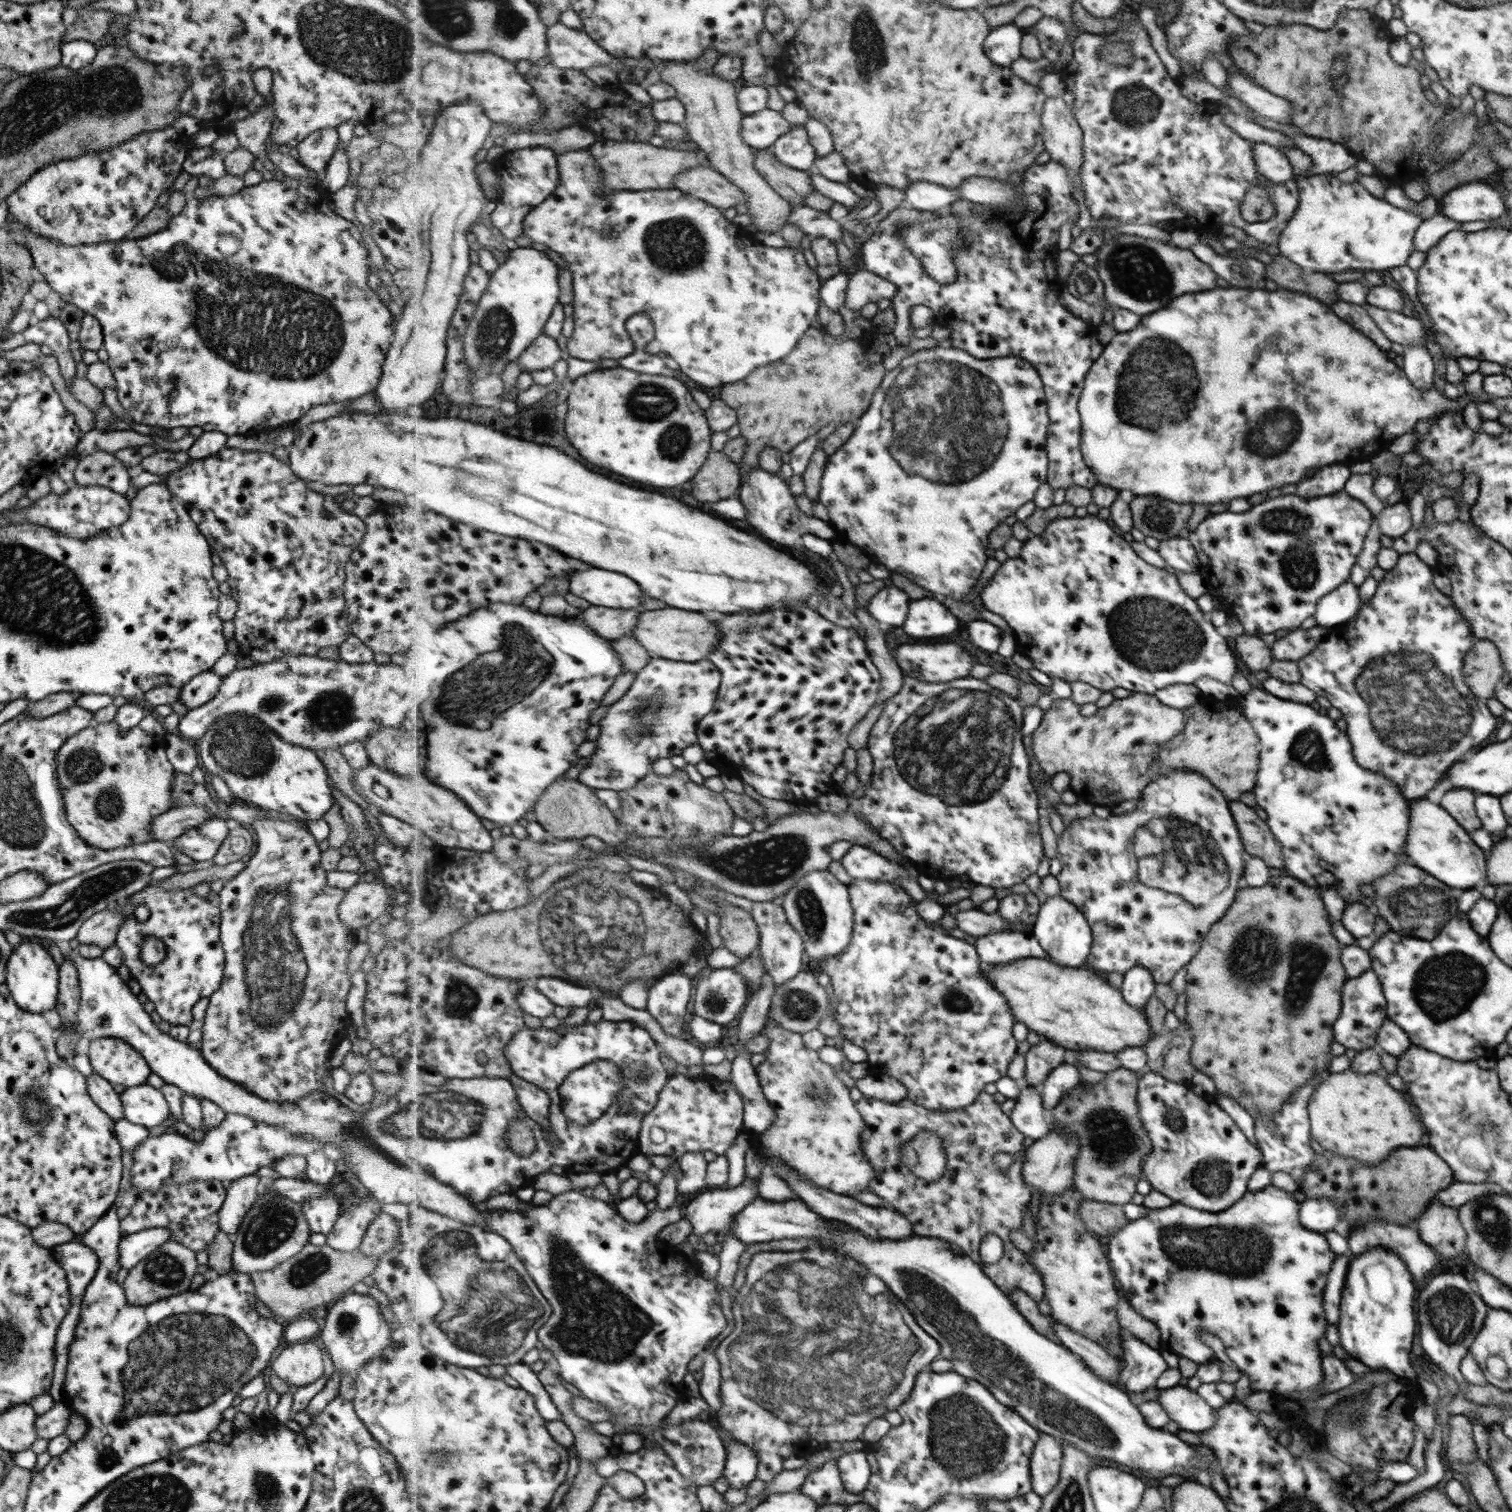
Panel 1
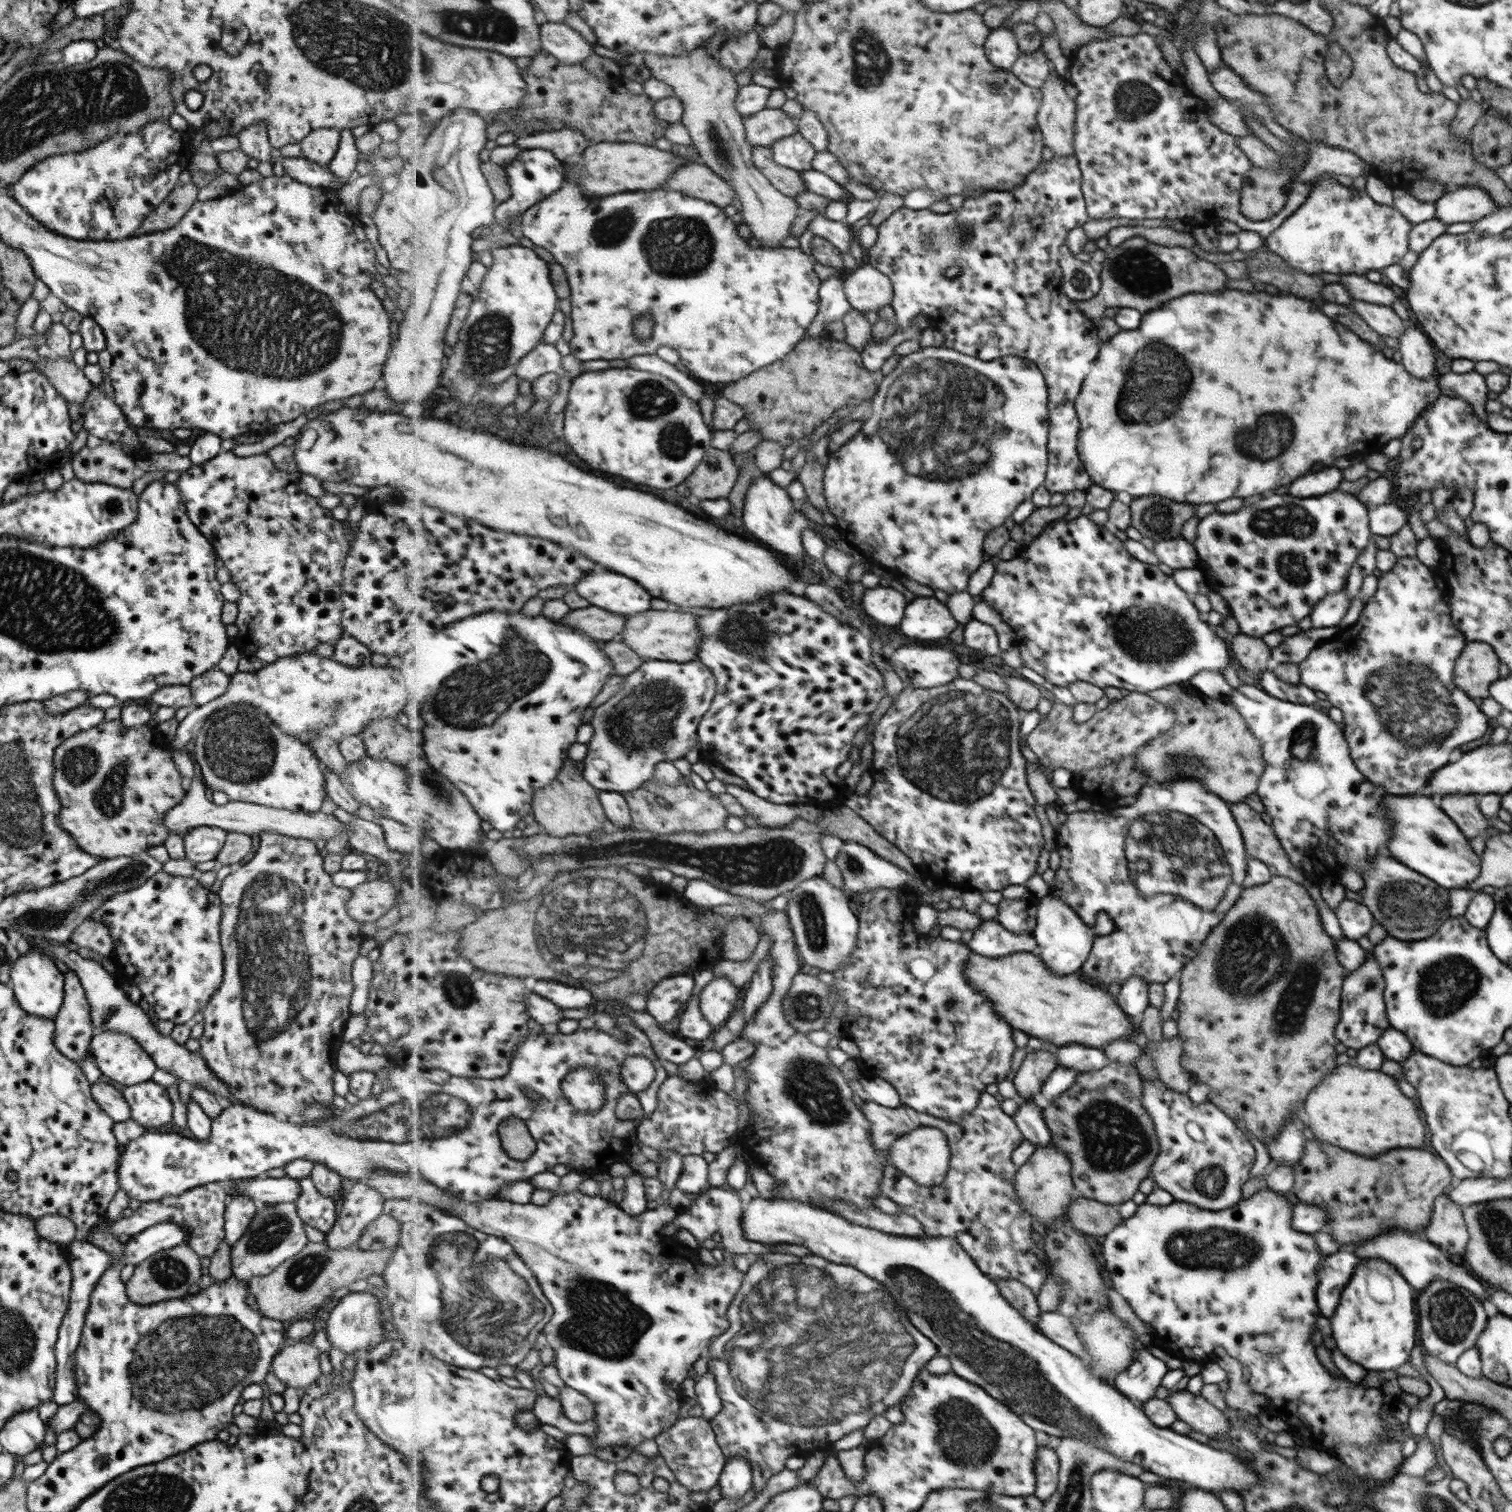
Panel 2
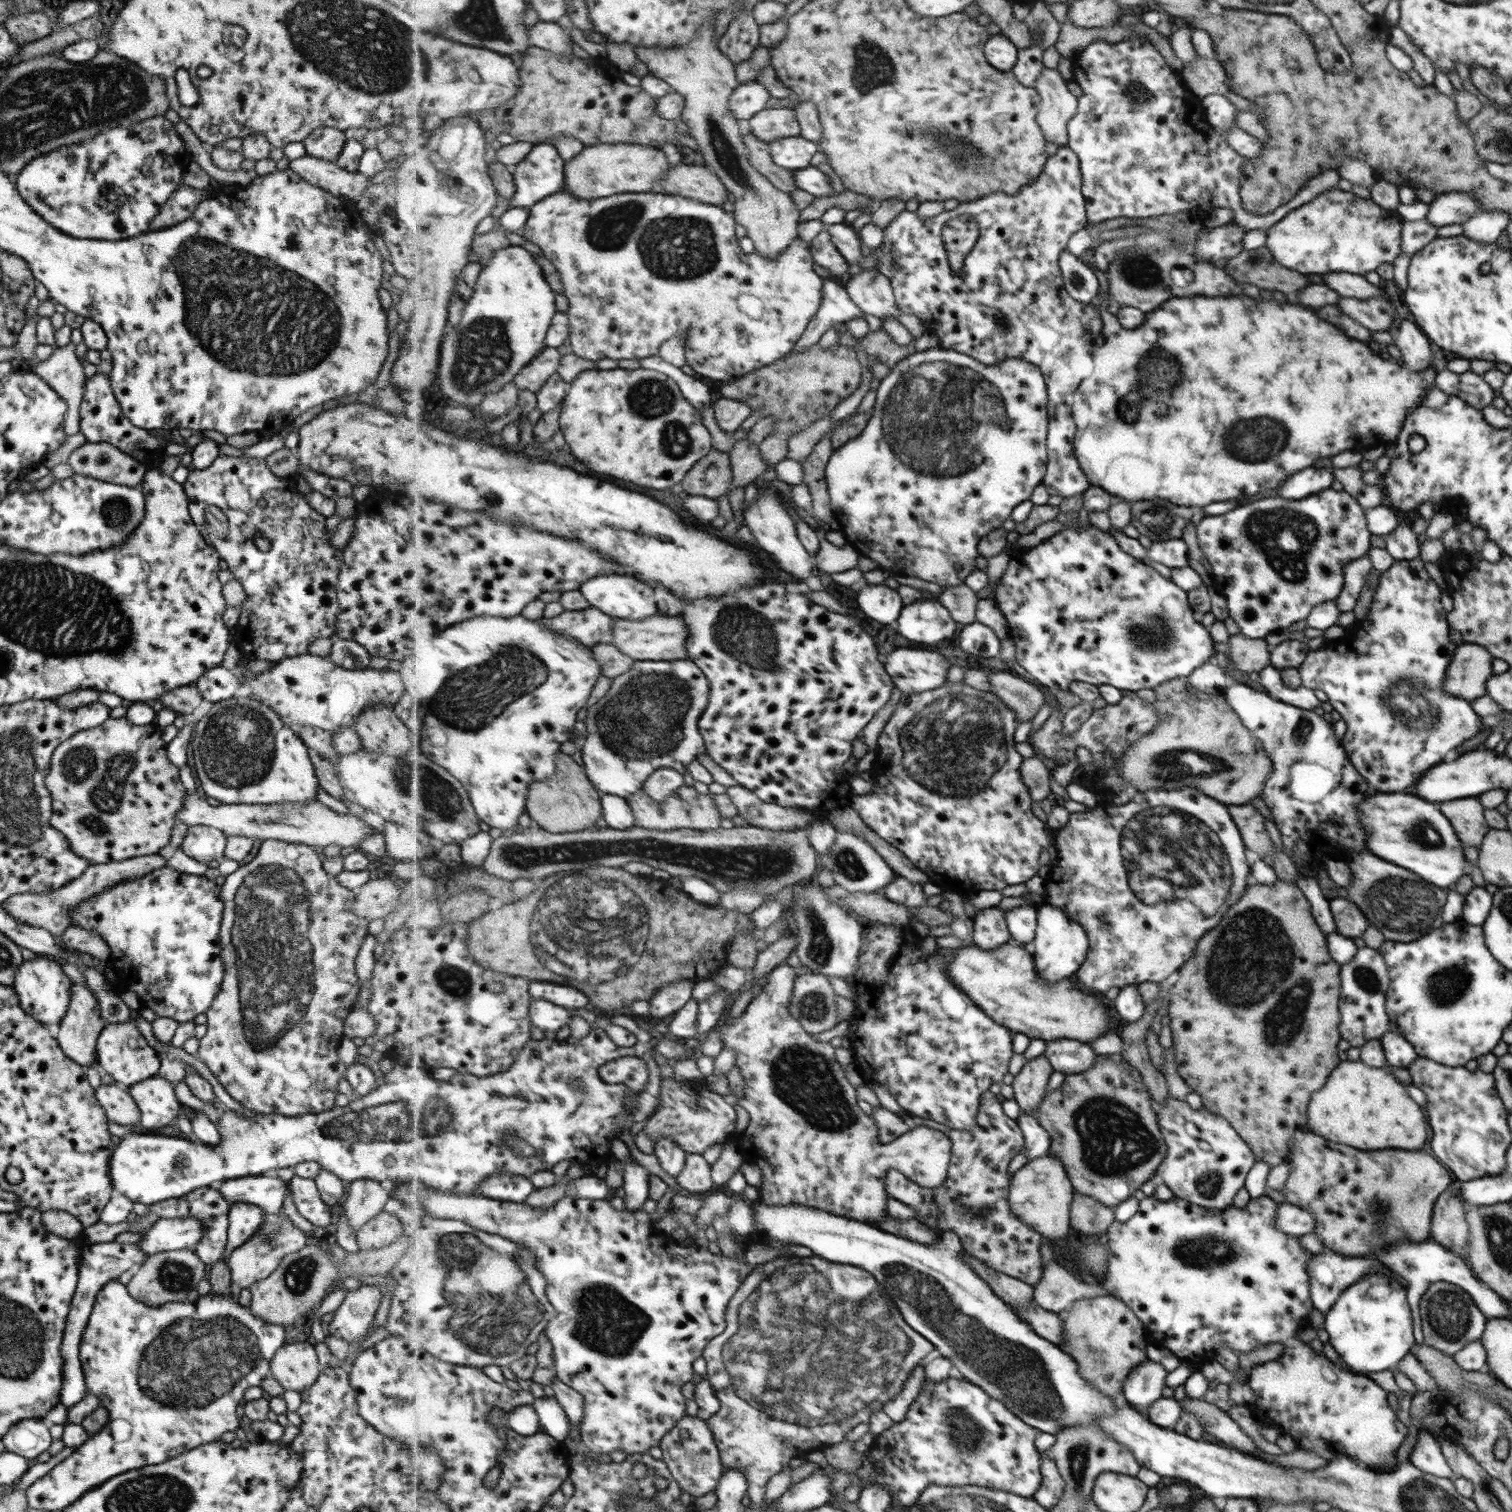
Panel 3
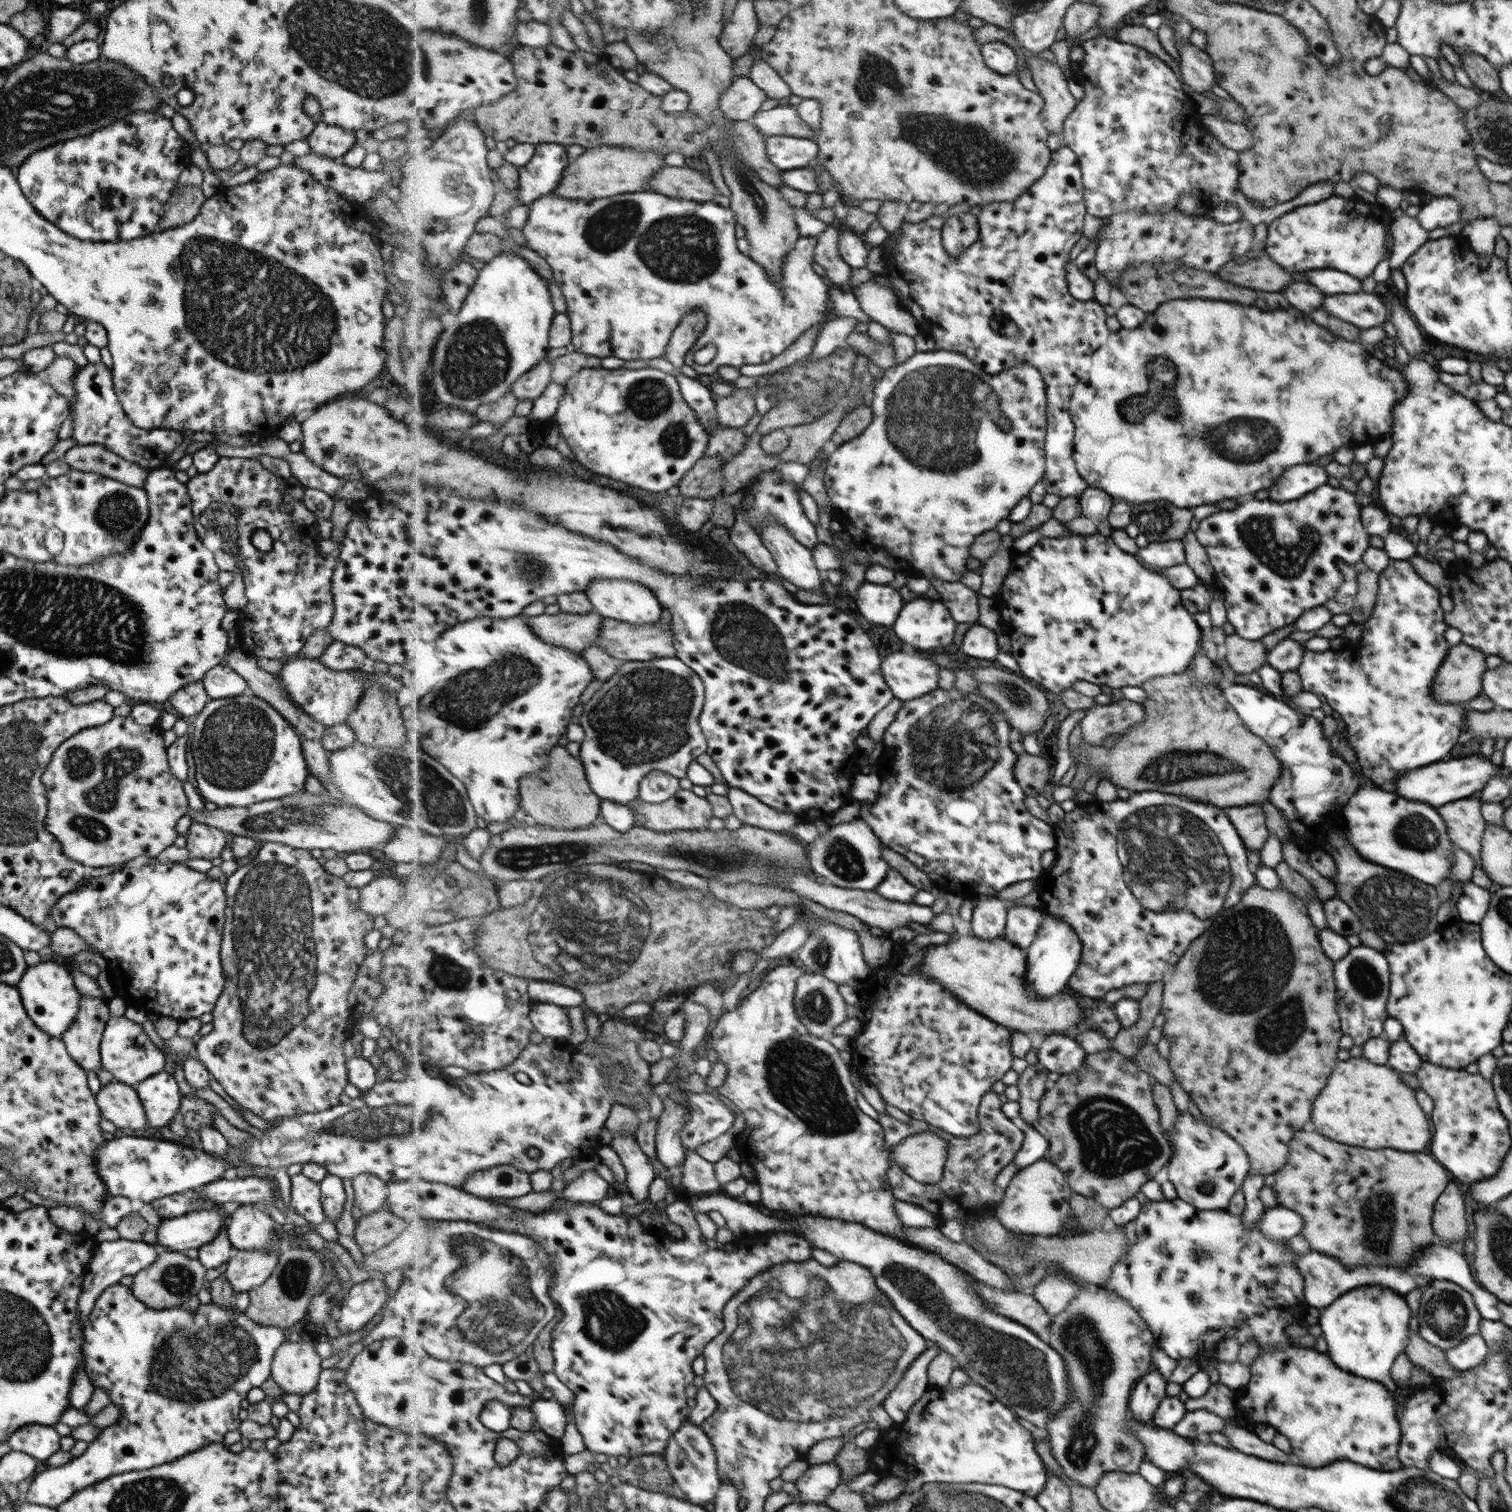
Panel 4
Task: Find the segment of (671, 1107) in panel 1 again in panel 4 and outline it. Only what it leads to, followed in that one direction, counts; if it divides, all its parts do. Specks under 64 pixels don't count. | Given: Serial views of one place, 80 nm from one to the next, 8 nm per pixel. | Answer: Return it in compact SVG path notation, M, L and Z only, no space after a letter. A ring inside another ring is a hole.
M707 1090L685 1093L685 1102L689 1102L687 1109L691 1113L681 1136L686 1149L695 1151L702 1144L719 1139L735 1124L735 1114Z

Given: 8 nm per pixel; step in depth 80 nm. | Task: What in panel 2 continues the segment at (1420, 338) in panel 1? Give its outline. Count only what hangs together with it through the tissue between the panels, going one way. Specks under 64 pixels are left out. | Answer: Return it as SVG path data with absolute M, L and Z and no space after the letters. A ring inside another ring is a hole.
M1357 299L1349 302L1352 309L1361 317L1377 334L1397 338L1406 332L1409 321L1404 321L1389 306L1373 304Z

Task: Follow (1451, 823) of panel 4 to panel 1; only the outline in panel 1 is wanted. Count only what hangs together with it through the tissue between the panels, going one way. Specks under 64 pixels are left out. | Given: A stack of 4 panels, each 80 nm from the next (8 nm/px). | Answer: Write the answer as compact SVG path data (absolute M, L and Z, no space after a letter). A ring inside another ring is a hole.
M1465 788L1449 790L1443 794L1439 805L1446 809L1464 829L1477 830L1481 828L1481 823L1474 809L1473 798L1471 790Z

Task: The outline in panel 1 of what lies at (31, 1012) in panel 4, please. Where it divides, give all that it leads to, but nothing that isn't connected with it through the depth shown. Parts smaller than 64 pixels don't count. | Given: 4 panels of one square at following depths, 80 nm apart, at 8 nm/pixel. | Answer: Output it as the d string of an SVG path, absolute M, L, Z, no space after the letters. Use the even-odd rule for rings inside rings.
M27 939L12 947L5 963L5 980L15 1004L19 1008L35 1014L42 1014L55 1008L58 983L58 967L51 955L37 942Z

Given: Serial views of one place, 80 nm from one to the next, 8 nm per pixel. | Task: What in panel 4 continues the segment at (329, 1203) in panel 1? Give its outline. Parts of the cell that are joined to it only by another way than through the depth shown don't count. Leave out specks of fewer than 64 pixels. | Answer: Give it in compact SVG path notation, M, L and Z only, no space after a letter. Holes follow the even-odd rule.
M302 1173L290 1177L290 1203L296 1214L311 1222L319 1224L326 1220L320 1201L320 1188L317 1182Z

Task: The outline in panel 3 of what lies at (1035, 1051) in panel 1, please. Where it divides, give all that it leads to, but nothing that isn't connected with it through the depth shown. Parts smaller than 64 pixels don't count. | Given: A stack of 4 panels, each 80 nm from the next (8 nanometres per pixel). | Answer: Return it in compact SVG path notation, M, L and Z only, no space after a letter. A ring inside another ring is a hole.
M1041 1055L1028 1060L1021 1072L1015 1075L1012 1082L1014 1100L1021 1106L1022 1112L1032 1114L1037 1106L1042 1105L1048 1096L1047 1087L1055 1071L1047 1055Z

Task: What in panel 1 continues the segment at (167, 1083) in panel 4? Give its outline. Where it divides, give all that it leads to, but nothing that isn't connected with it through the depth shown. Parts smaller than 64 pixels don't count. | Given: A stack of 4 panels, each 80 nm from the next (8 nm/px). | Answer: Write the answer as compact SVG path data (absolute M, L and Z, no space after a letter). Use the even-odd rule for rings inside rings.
M147 1082L124 1087L118 1096L123 1110L122 1118L131 1124L149 1129L161 1124L170 1114L159 1088L155 1089Z

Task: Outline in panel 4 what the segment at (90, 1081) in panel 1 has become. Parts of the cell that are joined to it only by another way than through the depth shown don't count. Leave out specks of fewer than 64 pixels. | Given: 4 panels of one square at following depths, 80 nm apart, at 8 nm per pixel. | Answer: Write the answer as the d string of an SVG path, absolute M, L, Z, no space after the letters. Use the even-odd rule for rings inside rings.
M120 1082L101 1085L94 1100L102 1118L115 1128L134 1131L147 1128L145 1113L133 1086Z

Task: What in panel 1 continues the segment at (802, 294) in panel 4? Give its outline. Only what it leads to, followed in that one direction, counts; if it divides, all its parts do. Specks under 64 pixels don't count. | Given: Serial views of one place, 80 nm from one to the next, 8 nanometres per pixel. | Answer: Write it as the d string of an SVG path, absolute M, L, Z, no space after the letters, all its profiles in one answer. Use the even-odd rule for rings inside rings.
M589 149L573 150L558 155L559 171L561 173L561 185L555 190L551 198L539 204L530 215L526 217L523 224L525 235L534 242L546 245L549 249L558 252L561 257L569 264L569 270L573 275L574 301L571 303L573 308L574 332L567 340L567 350L571 357L581 360L591 360L595 362L603 359L625 358L633 354L637 348L625 328L625 322L644 312L647 314L654 325L655 338L649 341L645 351L657 355L659 352L669 354L679 366L679 369L691 380L699 385L715 388L729 383L738 383L746 379L753 371L766 364L775 363L785 359L795 347L799 340L811 328L811 324L818 318L821 308L822 297L820 297L821 278L807 264L805 256L798 249L791 247L775 248L773 246L761 246L757 250L757 242L738 225L734 225L731 220L725 218L724 211L701 200L696 196L689 196L681 190L607 190L603 186L603 170L599 168L597 160L593 160Z

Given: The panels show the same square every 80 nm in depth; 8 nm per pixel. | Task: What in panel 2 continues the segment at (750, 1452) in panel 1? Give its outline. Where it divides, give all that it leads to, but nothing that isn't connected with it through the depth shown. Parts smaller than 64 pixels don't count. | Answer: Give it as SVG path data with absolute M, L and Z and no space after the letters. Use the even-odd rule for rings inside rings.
M729 1457L720 1478L721 1496L741 1500L743 1494L747 1494L749 1490L754 1488L753 1471L747 1457Z

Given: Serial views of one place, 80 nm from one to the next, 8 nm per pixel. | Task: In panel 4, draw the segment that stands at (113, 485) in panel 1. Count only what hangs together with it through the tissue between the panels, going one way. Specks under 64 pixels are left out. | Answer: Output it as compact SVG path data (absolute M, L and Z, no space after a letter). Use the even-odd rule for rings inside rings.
M98 444L74 445L63 457L73 470L94 472L133 487L141 487L148 471L138 464L122 459L106 446Z

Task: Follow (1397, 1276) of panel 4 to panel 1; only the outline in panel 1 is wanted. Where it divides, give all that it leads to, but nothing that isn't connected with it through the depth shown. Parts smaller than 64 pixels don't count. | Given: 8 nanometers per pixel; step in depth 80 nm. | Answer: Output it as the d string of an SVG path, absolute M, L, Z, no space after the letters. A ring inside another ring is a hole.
M1340 1254L1334 1258L1331 1268L1327 1273L1327 1280L1323 1287L1323 1310L1328 1324L1336 1325L1339 1318L1340 1292L1344 1285L1348 1260Z

